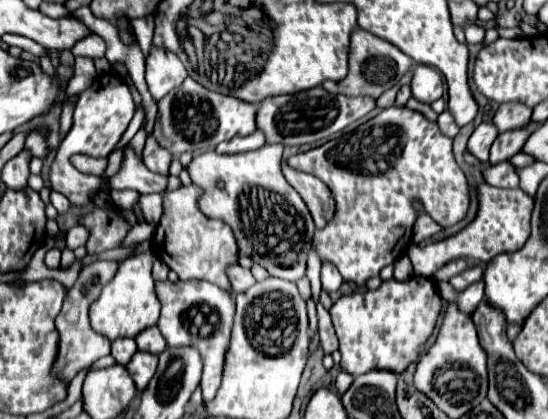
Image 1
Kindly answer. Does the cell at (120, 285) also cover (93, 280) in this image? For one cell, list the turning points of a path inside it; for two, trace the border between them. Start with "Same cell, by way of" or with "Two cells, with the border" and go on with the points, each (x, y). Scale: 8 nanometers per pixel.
Two cells, with the border (112, 343), (107, 336), (93, 330), (89, 312), (91, 306), (99, 299), (103, 288), (115, 277), (120, 263)

